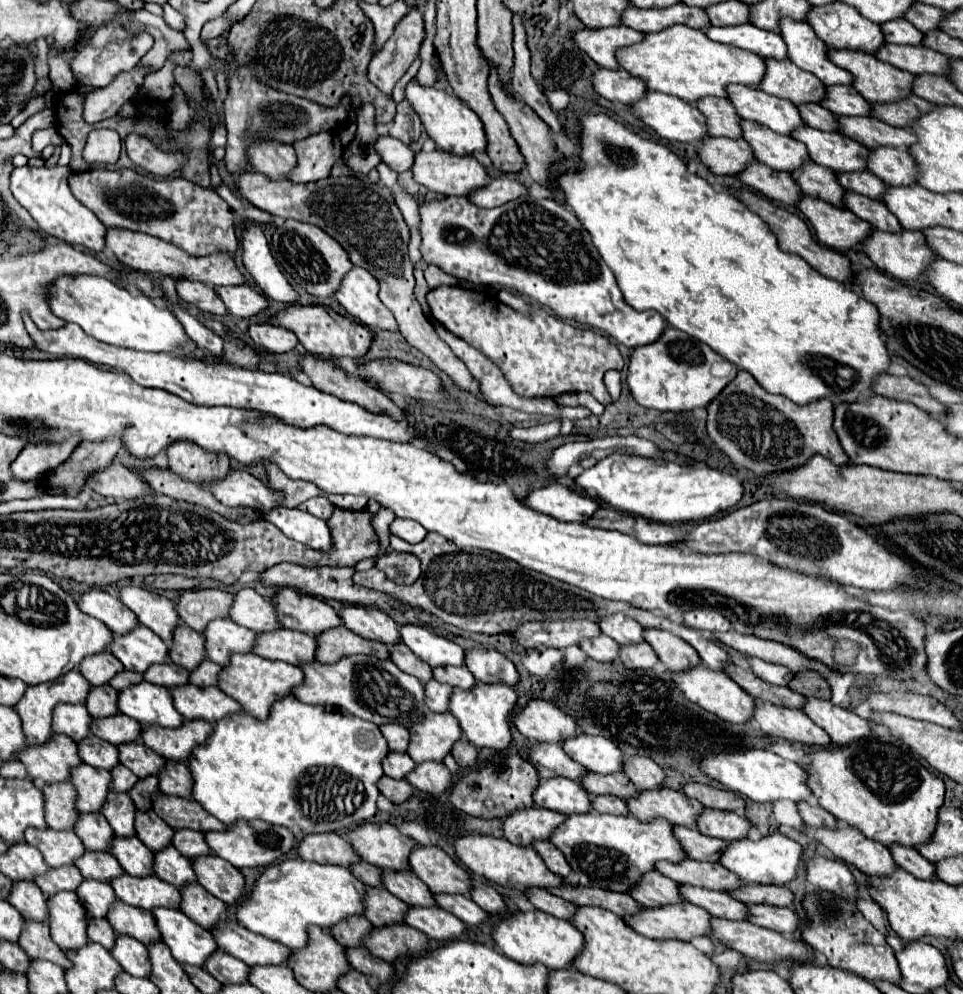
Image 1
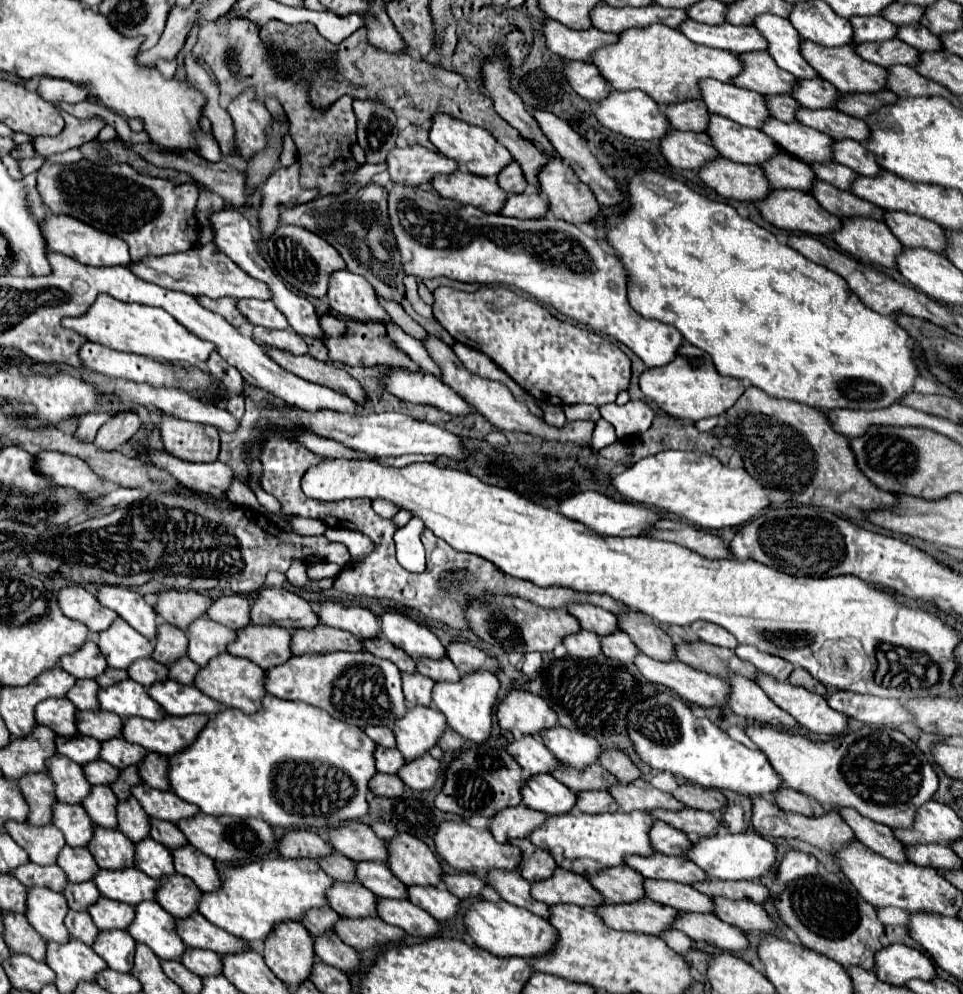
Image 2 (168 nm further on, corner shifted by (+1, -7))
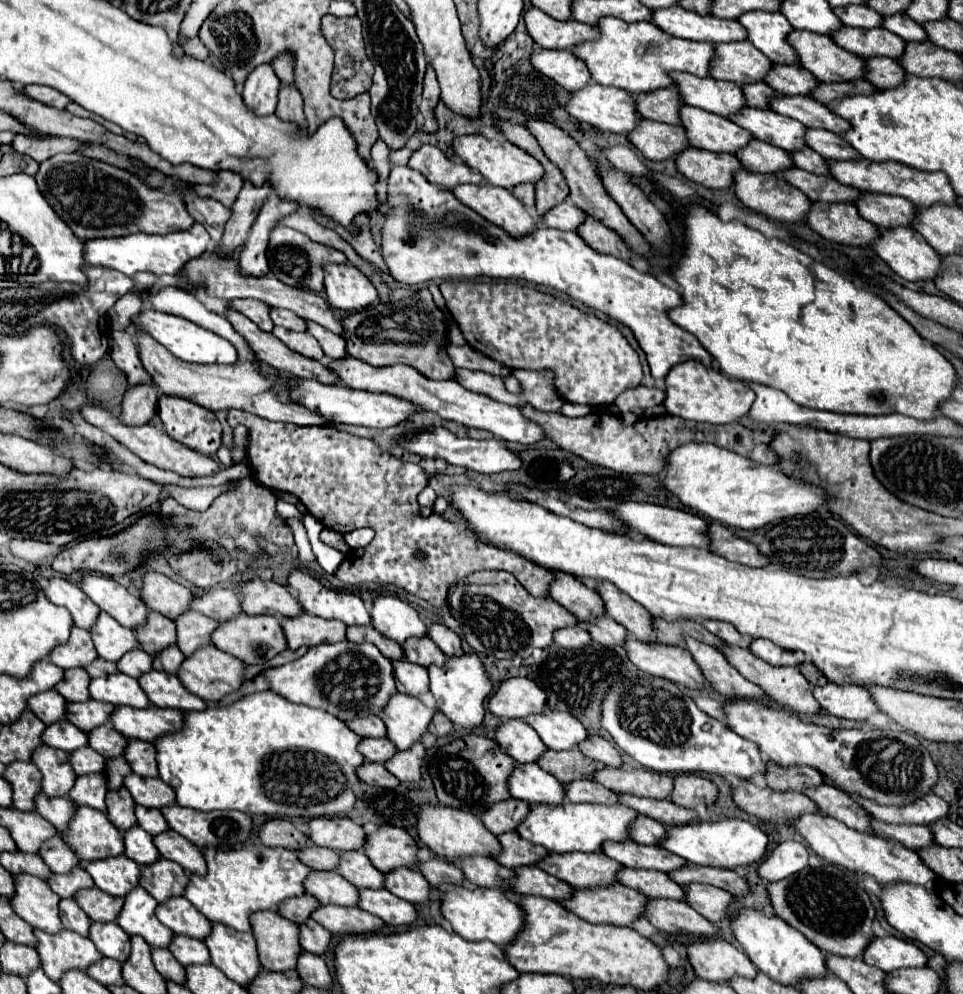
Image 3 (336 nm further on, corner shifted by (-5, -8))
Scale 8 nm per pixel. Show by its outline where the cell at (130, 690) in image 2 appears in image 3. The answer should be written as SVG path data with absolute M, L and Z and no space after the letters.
M112 674L94 678L90 682L90 696L98 702L110 702L114 706L132 706L132 708L148 708L150 700L140 688L138 680L126 674Z

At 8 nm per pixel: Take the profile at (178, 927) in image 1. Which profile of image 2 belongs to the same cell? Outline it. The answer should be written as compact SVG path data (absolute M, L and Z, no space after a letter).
M156 901L138 903L134 907L134 923L128 925L128 933L134 941L148 945L160 959L178 959L186 945L176 935L174 919Z

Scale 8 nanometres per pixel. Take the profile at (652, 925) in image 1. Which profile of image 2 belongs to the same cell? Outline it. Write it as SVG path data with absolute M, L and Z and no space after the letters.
M640 899L636 903L602 903L594 909L602 923L610 929L636 931L648 935L660 935L672 925L678 911L668 905L654 903L650 899Z

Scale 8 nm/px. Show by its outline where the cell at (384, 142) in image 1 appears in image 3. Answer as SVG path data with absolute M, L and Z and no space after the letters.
M424 144L420 146L408 160L408 166L418 170L430 184L440 186L442 190L452 190L458 184L470 182L470 184L480 184L482 176L468 168L460 160L450 160L446 158L436 146Z

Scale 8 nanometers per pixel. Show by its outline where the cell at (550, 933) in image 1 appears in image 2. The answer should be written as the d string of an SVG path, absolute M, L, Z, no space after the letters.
M486 899L474 901L464 913L464 925L468 935L474 939L478 947L492 951L498 957L530 959L530 957L548 953L556 945L556 929L552 929L552 925L546 919L504 901L498 901L498 903L486 901Z

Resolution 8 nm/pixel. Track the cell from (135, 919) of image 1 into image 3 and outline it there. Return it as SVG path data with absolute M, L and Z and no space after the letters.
M90 888L86 892L78 892L74 896L78 906L94 920L94 922L114 922L124 906L122 898L110 896L98 888Z

